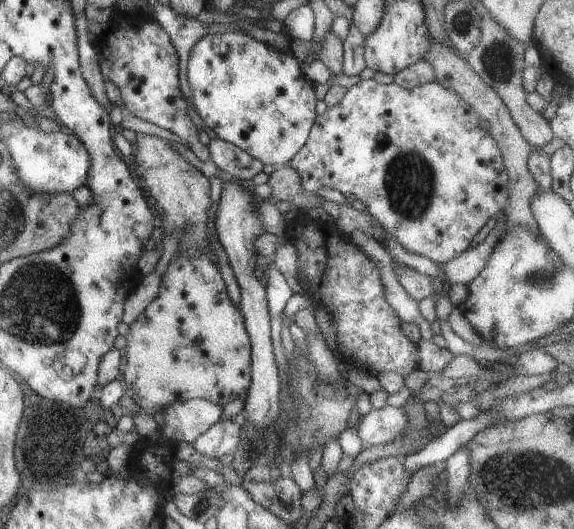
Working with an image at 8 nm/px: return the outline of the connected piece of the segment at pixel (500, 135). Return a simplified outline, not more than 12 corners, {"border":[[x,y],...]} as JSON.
{"border":[[431,37],[434,81],[491,124],[509,173],[507,231],[539,227],[531,199],[540,187],[532,145],[507,103],[464,56]]}

